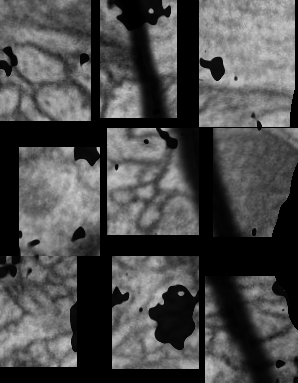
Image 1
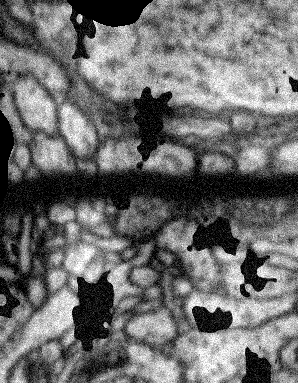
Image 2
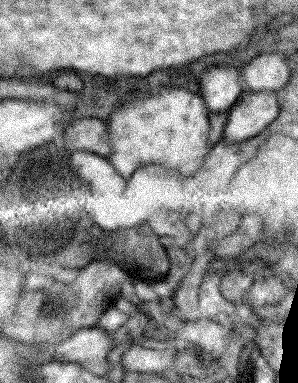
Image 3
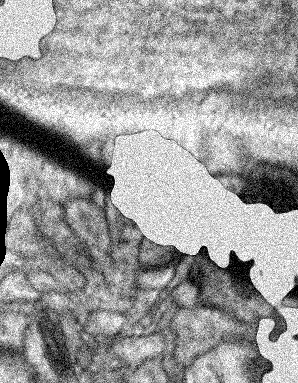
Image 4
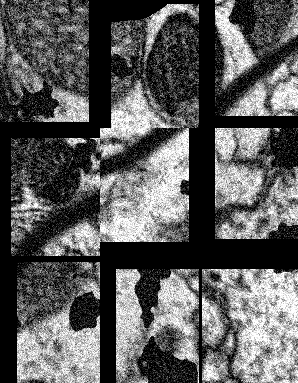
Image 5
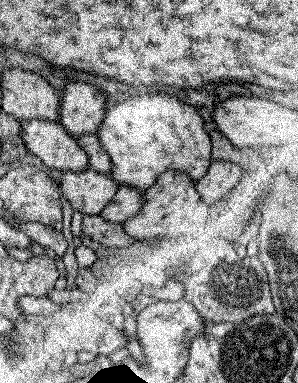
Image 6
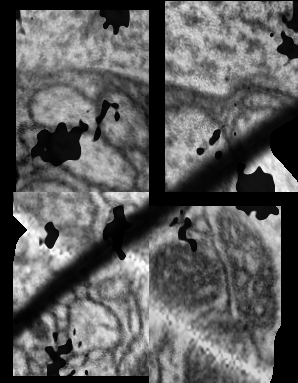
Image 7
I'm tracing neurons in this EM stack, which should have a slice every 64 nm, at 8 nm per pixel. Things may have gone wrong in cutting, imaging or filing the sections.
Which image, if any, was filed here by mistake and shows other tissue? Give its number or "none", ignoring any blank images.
5

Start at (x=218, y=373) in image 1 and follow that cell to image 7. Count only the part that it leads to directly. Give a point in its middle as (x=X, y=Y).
(x=93, y=326)

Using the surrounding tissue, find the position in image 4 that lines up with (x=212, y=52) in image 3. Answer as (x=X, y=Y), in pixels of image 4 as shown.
(x=65, y=85)

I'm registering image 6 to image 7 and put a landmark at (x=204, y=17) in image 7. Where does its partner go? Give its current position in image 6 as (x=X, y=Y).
(x=166, y=12)

